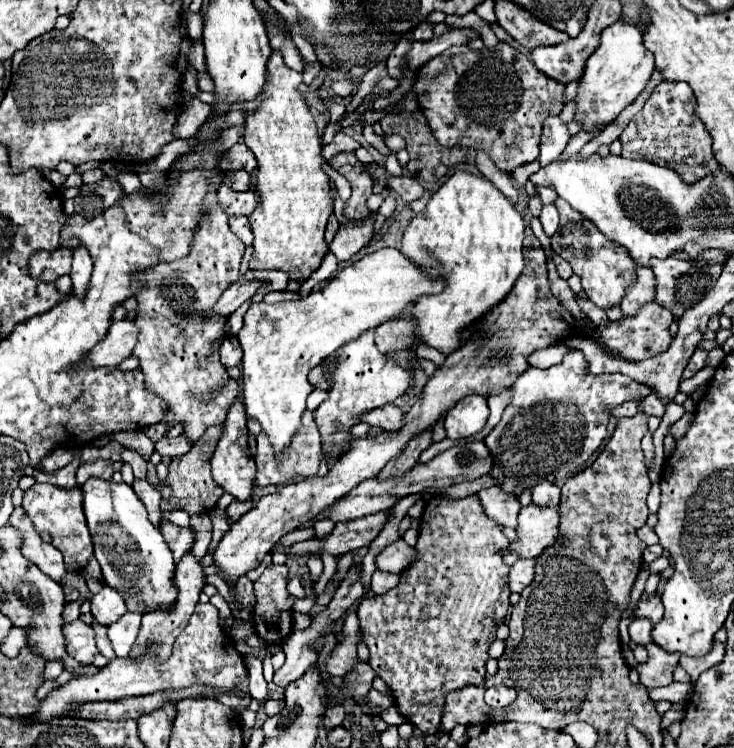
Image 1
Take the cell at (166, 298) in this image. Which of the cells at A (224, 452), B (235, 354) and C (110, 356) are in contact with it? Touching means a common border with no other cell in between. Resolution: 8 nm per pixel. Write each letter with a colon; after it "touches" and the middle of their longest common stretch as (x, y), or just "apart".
A: touches (225, 411)
B: touches (218, 353)
C: touches (137, 336)

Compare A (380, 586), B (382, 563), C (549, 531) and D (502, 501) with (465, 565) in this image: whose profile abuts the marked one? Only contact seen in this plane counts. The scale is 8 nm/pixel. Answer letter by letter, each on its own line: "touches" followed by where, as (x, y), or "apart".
A: touches (389, 589)
B: touches (413, 561)
C: touches (503, 547)
D: touches (486, 514)

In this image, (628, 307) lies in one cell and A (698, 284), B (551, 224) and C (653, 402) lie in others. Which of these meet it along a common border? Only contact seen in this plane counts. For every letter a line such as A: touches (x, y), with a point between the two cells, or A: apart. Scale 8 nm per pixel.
A: touches (655, 281)
B: apart
C: apart

